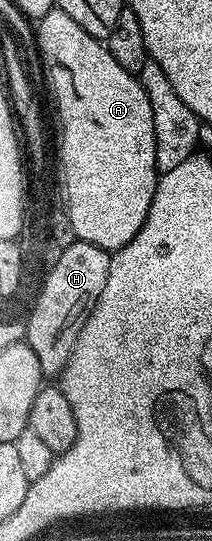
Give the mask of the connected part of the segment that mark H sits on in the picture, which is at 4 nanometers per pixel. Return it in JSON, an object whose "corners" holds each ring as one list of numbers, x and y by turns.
{"corners":[[76,240,61,253,60,260,53,264,51,270,45,273,36,306,31,308,24,337,26,345,32,348,32,352,36,352,40,360,43,375,61,375,66,361,74,351,74,341,79,331,77,325,66,325,74,321,77,323,98,302,100,292,104,292,104,284,108,280,110,256,111,251]]}

